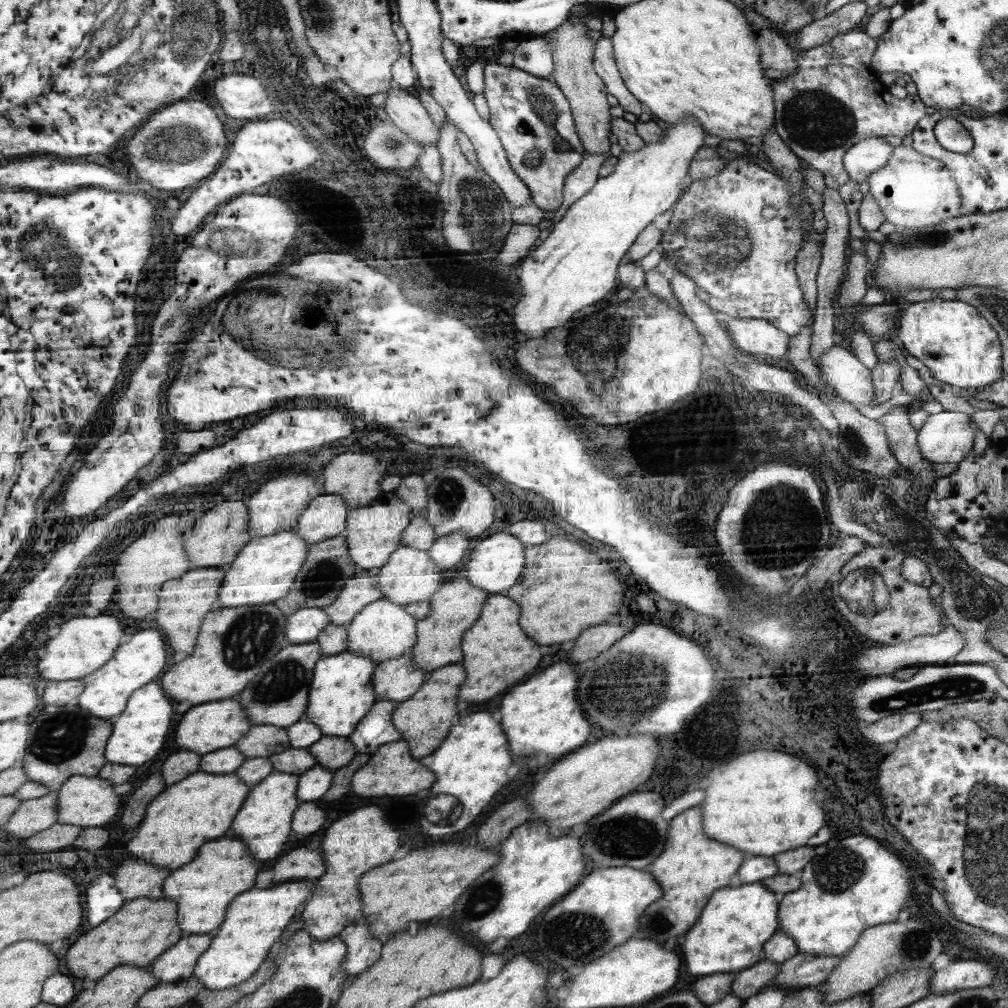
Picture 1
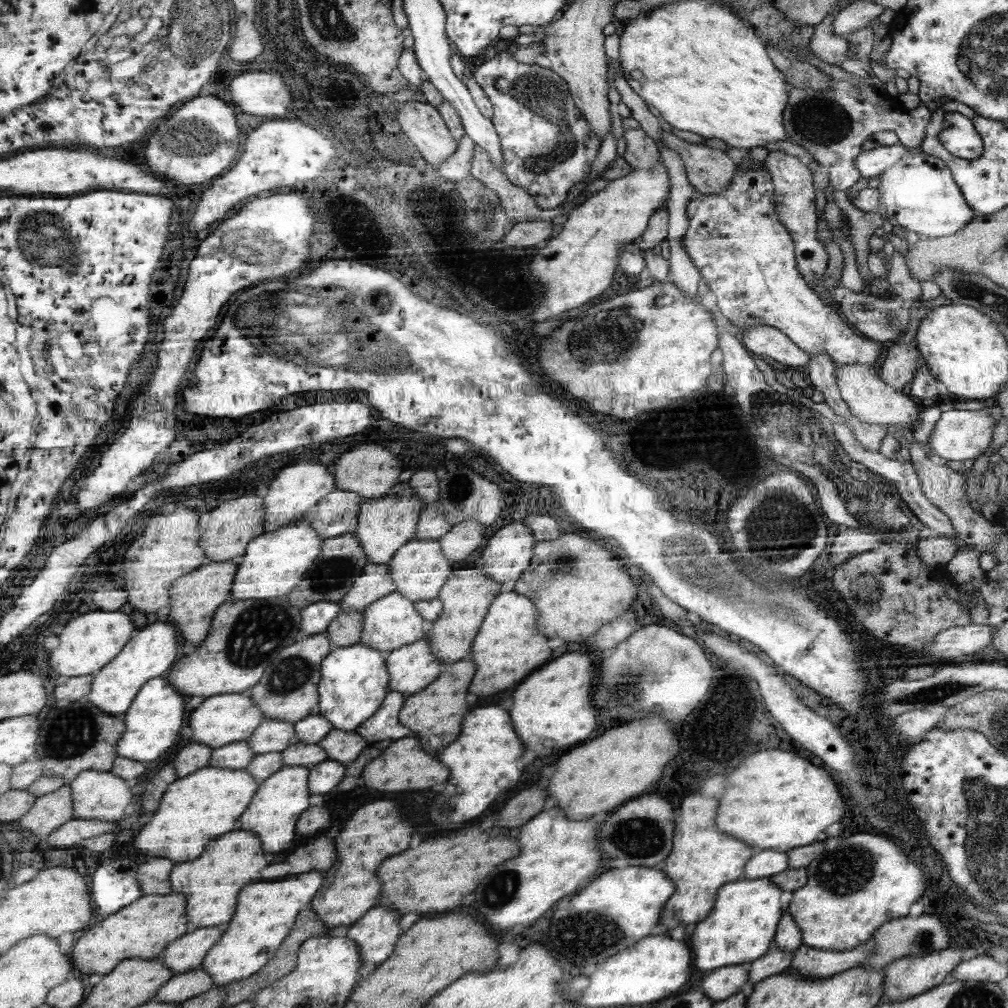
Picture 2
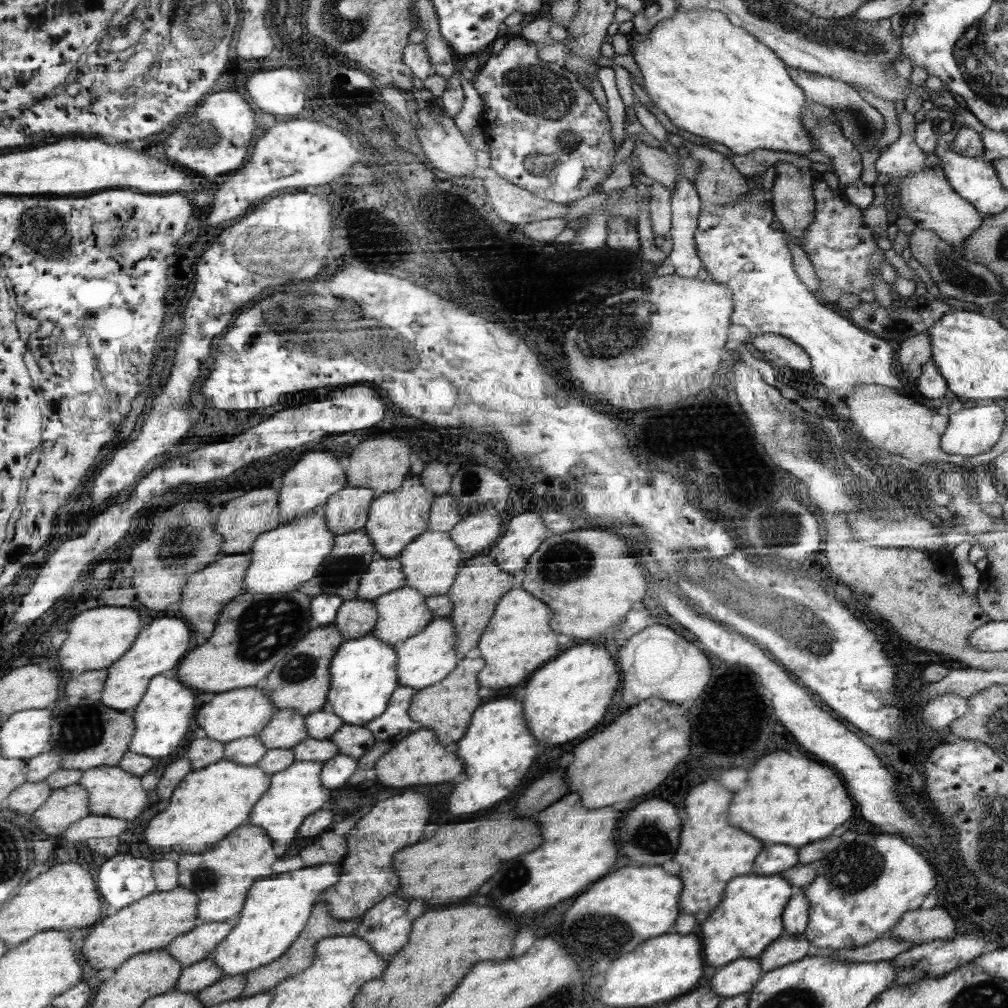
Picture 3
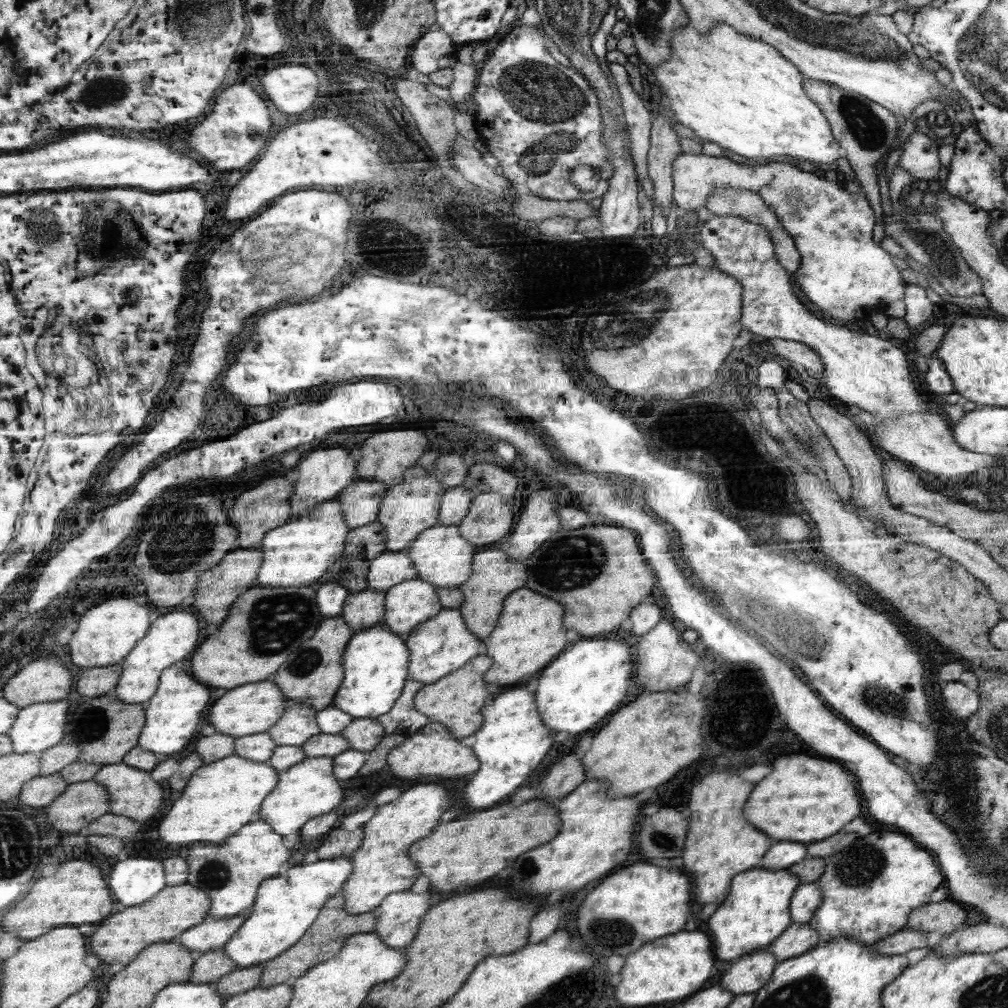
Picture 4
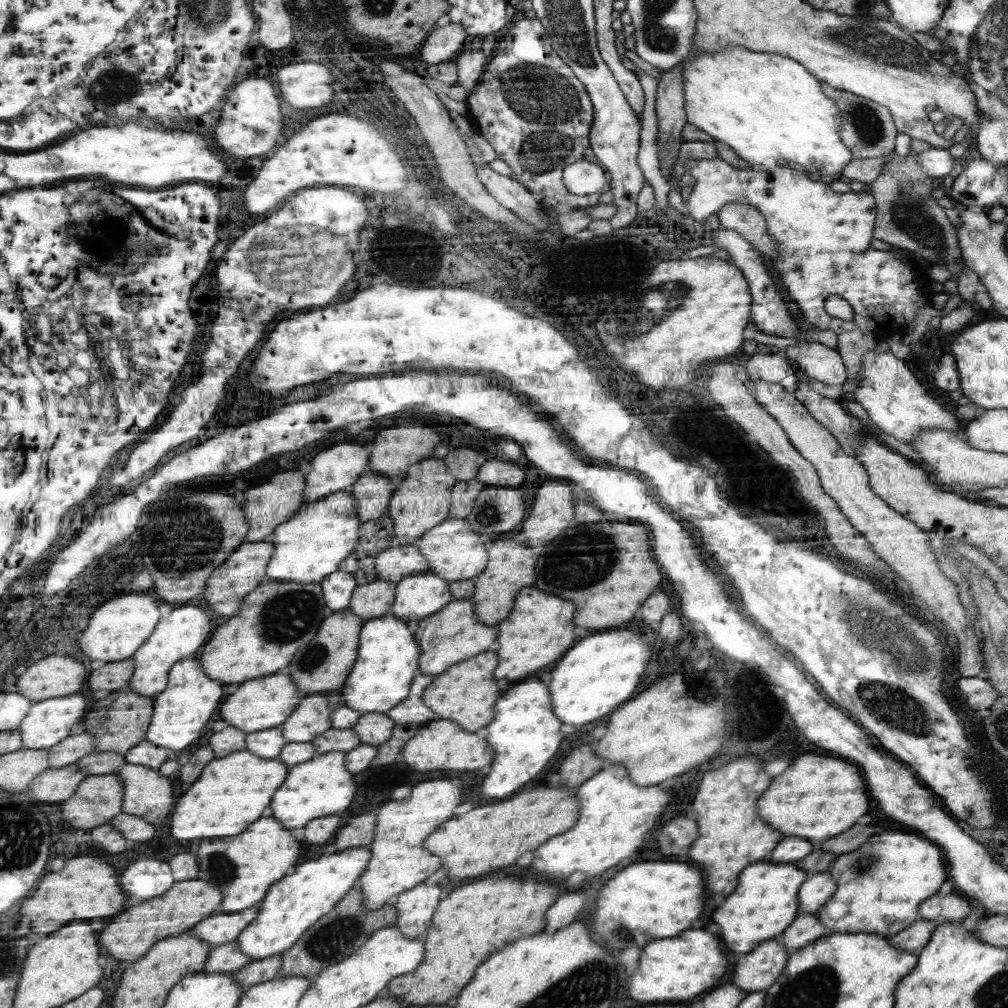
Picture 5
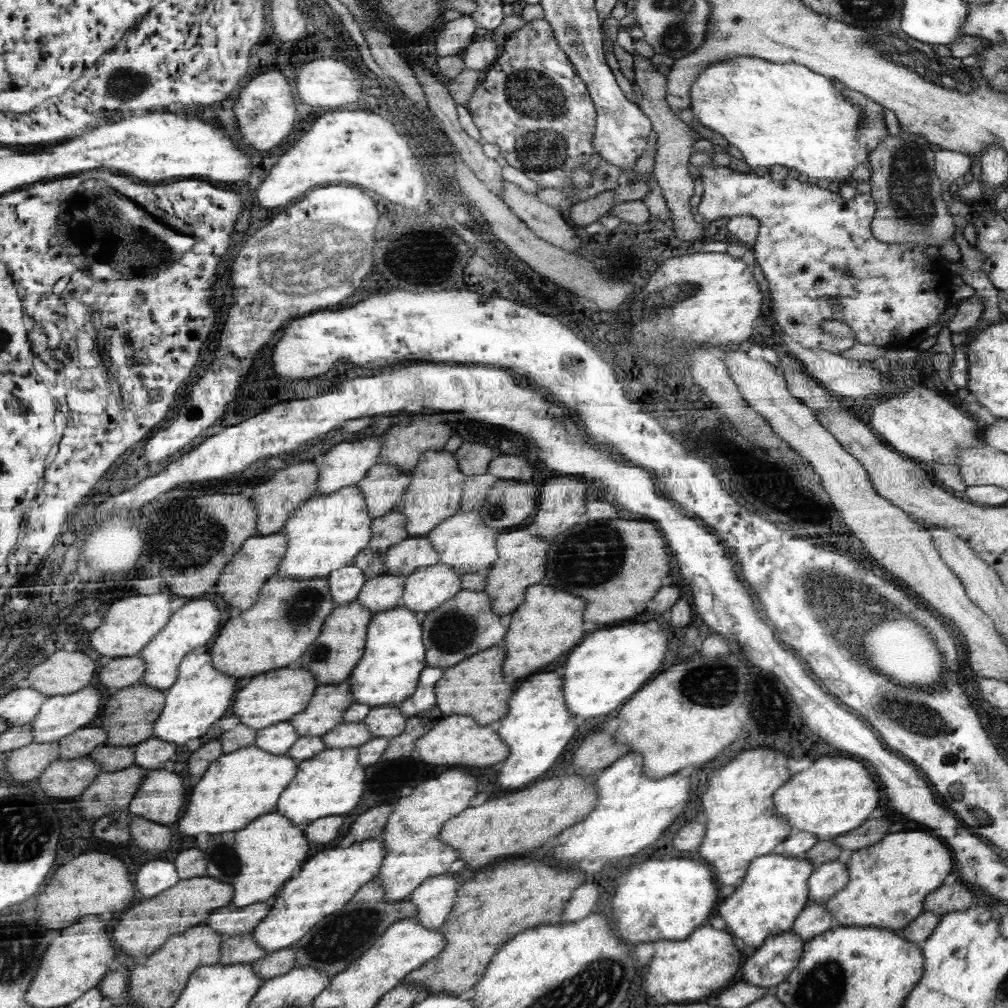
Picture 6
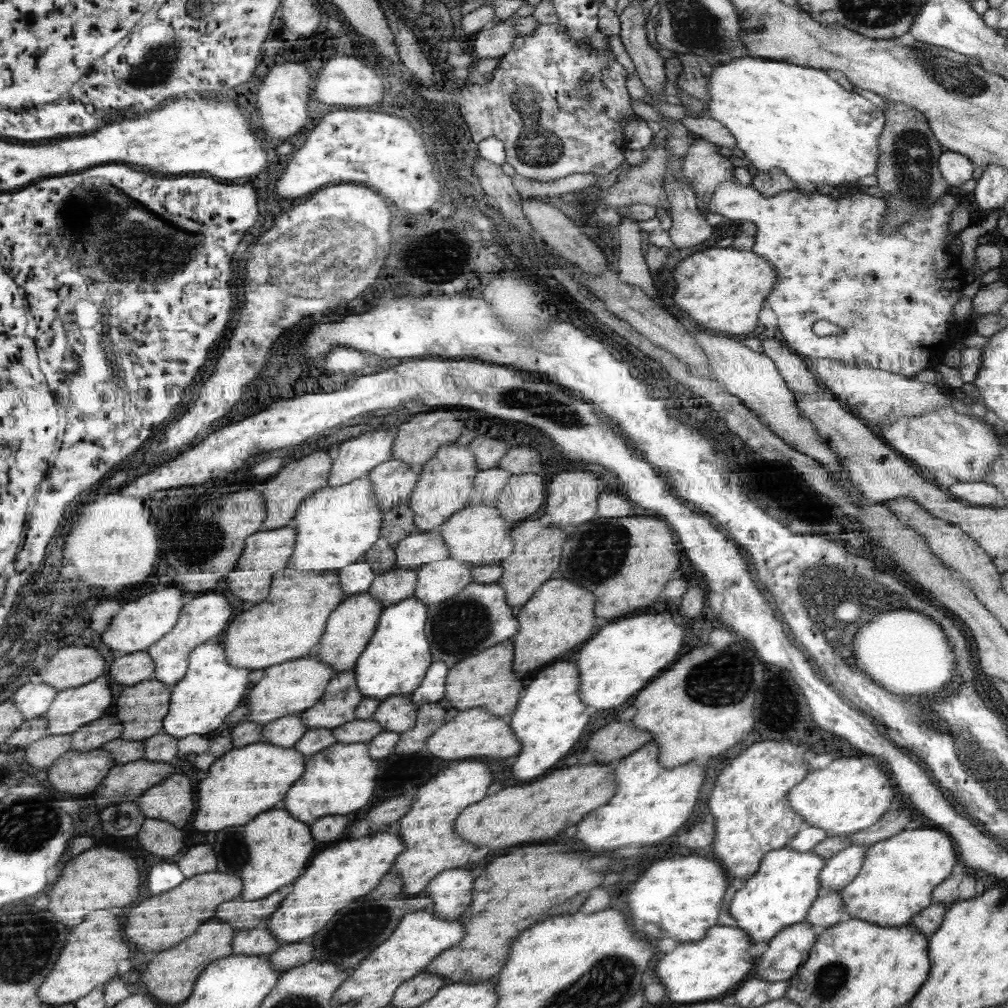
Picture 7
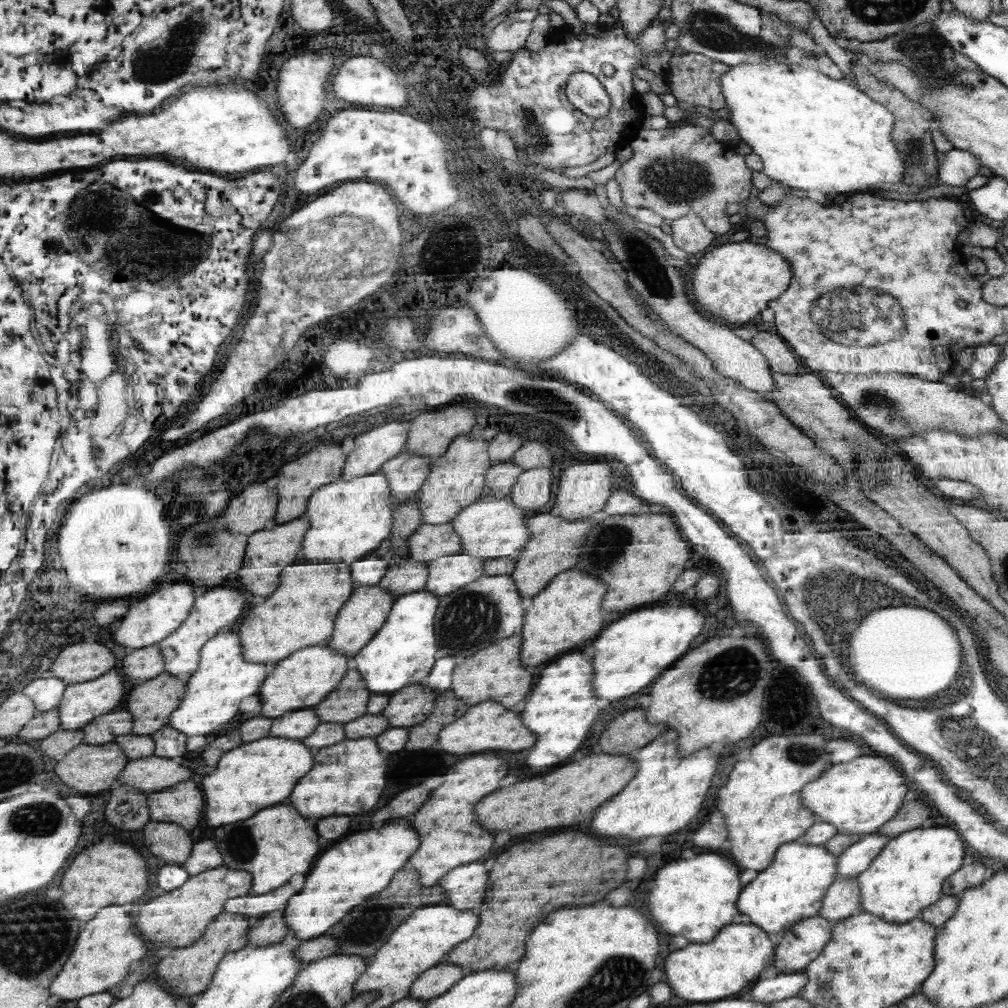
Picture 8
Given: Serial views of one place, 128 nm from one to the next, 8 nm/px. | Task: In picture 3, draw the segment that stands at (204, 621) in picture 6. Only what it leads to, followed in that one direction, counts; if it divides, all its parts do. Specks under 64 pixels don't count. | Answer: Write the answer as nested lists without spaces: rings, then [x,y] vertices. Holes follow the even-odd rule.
[[[166,615],[152,618],[129,652],[121,660],[109,666],[106,683],[98,698],[106,706],[113,707],[113,710],[126,712],[133,710],[144,700],[154,677],[164,674],[168,670],[175,672],[178,662],[183,659],[182,656],[188,650],[188,638],[190,638],[188,626],[177,617]]]

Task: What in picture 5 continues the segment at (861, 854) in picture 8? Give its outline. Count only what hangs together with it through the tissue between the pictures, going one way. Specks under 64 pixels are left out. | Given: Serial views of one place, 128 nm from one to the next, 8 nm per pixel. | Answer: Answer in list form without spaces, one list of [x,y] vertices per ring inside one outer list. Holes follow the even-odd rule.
[[[816,872],[808,875],[800,890],[801,908],[804,914],[816,914],[836,890],[836,880],[830,872]]]

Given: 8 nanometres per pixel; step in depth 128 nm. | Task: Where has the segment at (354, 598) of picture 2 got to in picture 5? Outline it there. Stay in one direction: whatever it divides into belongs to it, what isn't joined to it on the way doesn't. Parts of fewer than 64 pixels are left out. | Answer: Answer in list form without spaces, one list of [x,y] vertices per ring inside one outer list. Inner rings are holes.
[[[394,543],[376,557],[376,576],[380,581],[397,583],[408,576],[428,571],[428,560],[416,544]]]

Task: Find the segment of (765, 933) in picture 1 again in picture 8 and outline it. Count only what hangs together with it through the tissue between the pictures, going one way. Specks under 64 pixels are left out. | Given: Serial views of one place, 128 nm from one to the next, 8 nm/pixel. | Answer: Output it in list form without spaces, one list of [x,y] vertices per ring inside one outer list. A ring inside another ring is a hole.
[[[799,840],[781,845],[775,854],[774,866],[760,872],[746,890],[742,890],[742,902],[738,902],[742,914],[777,938],[797,922],[818,916],[828,887],[839,878],[838,858],[824,847]]]

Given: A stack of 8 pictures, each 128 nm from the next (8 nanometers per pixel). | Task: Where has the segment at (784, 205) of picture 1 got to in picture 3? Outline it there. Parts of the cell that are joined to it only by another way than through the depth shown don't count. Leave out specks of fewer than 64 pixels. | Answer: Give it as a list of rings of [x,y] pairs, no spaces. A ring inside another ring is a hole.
[[[756,185],[752,186],[748,195],[729,204],[719,206],[704,204],[698,214],[697,225],[694,242],[696,242],[698,256],[708,276],[714,282],[724,284],[733,291],[733,302],[735,303],[733,322],[735,325],[746,326],[750,334],[754,335],[770,332],[780,334],[801,346],[811,359],[810,369],[814,380],[826,386],[830,399],[844,400],[854,392],[854,389],[870,383],[888,387],[901,395],[907,395],[902,394],[904,380],[900,380],[900,376],[896,374],[894,348],[890,346],[890,340],[872,335],[844,316],[836,314],[834,310],[826,308],[824,304],[820,304],[818,298],[798,277],[788,235],[776,224],[770,191]]]

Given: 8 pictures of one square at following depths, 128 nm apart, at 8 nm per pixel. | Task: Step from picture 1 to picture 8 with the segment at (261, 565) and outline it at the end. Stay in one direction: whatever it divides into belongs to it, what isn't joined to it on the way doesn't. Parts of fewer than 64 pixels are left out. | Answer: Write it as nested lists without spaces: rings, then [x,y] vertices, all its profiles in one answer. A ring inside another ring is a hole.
[[[384,474],[364,475],[350,480],[338,479],[321,486],[313,493],[303,518],[310,520],[297,562],[338,563],[346,565],[372,554],[378,545],[385,544],[395,526],[397,502],[389,479]]]

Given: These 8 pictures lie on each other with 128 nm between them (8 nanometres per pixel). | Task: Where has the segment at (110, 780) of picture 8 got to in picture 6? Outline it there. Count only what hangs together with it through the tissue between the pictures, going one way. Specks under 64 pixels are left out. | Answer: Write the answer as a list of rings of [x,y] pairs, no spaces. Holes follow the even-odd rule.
[[[90,756],[62,760],[58,758],[37,778],[38,784],[50,798],[75,800],[102,771]]]

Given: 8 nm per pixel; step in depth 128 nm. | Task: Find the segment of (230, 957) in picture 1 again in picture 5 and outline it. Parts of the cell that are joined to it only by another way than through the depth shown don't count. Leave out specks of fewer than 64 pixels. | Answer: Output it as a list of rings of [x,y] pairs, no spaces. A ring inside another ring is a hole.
[[[369,847],[336,851],[320,860],[314,858],[302,863],[290,878],[282,877],[282,882],[278,882],[258,906],[257,920],[237,938],[240,952],[254,961],[281,955],[292,948],[304,936],[305,930],[336,908],[338,901],[344,900],[348,892],[356,888],[371,858],[373,852]]]

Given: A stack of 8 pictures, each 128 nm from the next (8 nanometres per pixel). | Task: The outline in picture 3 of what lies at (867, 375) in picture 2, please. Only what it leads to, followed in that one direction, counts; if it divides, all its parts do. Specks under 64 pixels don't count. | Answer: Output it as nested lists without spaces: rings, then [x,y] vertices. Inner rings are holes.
[[[870,383],[854,389],[844,401],[850,409],[848,419],[853,422],[854,430],[860,432],[876,448],[910,458],[921,463],[924,469],[930,470],[939,468],[944,463],[958,465],[968,459],[945,450],[941,442],[942,433],[934,427],[935,411],[916,403],[908,395],[901,395],[888,387]]]

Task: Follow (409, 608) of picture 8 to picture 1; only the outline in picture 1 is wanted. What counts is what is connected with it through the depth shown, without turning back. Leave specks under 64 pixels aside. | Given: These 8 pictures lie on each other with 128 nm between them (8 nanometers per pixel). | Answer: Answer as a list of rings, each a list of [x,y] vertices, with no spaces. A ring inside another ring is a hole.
[[[353,651],[323,656],[314,668],[305,719],[316,723],[326,736],[349,737],[358,722],[378,700],[373,684],[376,668],[372,658],[366,658],[364,654],[354,654]]]

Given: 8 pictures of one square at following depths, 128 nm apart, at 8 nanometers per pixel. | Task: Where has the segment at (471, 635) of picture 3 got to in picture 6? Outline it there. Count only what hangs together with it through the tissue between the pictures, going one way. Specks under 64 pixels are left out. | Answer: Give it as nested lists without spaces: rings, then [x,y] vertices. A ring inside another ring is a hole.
[[[532,528],[503,530],[498,536],[500,557],[487,571],[485,594],[492,599],[493,609],[503,618],[512,614],[522,602],[530,586],[544,582],[547,573],[550,539],[535,534]]]

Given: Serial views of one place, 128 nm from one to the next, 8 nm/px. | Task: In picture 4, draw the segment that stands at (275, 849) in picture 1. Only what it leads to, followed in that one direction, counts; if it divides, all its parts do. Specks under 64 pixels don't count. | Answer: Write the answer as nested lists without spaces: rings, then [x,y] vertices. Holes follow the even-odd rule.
[[[306,757],[302,762],[282,770],[280,778],[277,788],[265,798],[260,816],[264,822],[270,822],[270,826],[274,826],[274,830],[278,830],[282,836],[298,832],[302,824],[315,816],[332,812],[344,798],[340,778],[335,773],[334,757]]]

